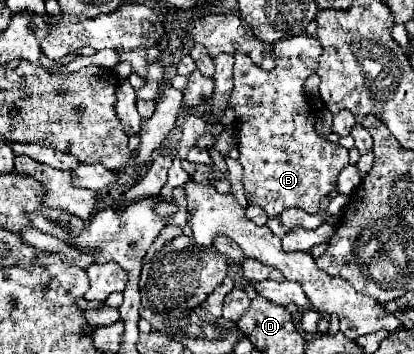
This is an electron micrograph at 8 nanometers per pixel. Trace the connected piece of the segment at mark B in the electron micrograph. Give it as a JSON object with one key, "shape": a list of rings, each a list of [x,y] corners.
{"shape":[[[306,34],[282,38],[274,44],[274,56],[276,68],[266,72],[248,54],[234,54],[234,88],[228,108],[236,114],[238,160],[244,166],[246,200],[260,206],[268,218],[276,218],[288,208],[316,214],[320,198],[336,188],[340,170],[348,166],[348,150],[316,132],[316,106],[304,92],[306,78],[318,70],[320,42]]]}

